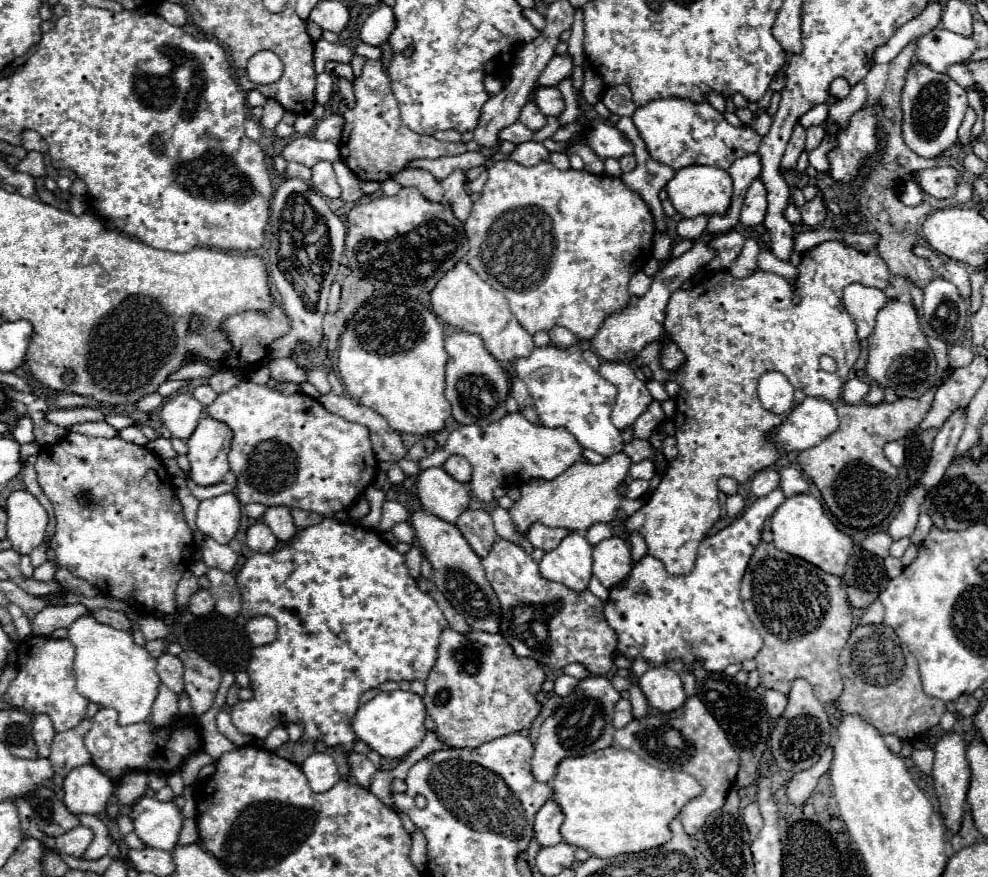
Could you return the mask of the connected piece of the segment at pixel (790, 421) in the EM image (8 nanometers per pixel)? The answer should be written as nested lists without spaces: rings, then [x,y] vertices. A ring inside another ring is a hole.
[[[808,396],[790,412],[788,418],[784,418],[782,426],[770,434],[770,440],[786,452],[806,450],[820,444],[836,428],[836,408],[826,400]]]

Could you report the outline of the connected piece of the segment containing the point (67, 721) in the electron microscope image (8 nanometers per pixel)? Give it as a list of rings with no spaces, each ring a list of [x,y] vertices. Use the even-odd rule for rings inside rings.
[[[30,636],[30,638],[26,638],[18,646],[18,676],[14,678],[14,682],[10,684],[8,692],[4,694],[4,702],[10,704],[12,708],[22,708],[32,716],[36,716],[40,712],[48,714],[52,718],[52,722],[54,722],[56,732],[74,728],[76,724],[80,724],[80,720],[84,720],[88,700],[76,692],[76,680],[74,680],[72,662],[74,662],[74,646],[72,646],[70,640],[56,640],[56,638],[46,638],[46,636]]]

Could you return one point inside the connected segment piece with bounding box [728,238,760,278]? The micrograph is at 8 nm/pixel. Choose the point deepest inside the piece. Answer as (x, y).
(745, 264)

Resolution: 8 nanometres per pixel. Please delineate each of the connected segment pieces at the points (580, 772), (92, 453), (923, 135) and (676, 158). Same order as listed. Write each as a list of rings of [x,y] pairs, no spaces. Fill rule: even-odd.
[[[612,746],[586,756],[564,758],[558,764],[552,786],[554,800],[566,816],[562,824],[564,840],[598,858],[642,852],[666,844],[672,838],[668,824],[688,800],[704,792],[694,776],[677,769],[654,768],[634,752]]]
[[[68,434],[58,444],[42,448],[34,468],[38,474],[38,484],[54,506],[56,532],[50,546],[58,566],[66,568],[78,578],[84,578],[108,596],[144,606],[144,610],[154,616],[174,612],[176,586],[193,564],[194,538],[184,518],[180,518],[180,500],[176,498],[170,486],[170,476],[158,456],[144,446],[124,442],[122,438]]]
[[[912,64],[902,88],[902,138],[922,158],[936,158],[958,142],[958,130],[968,108],[966,92],[946,74],[932,72],[926,64]]]
[[[684,98],[652,100],[640,106],[632,116],[650,156],[674,170],[704,164],[728,170],[736,158],[748,156],[758,150],[762,136],[750,126],[732,126],[716,108],[708,102],[694,102]]]

